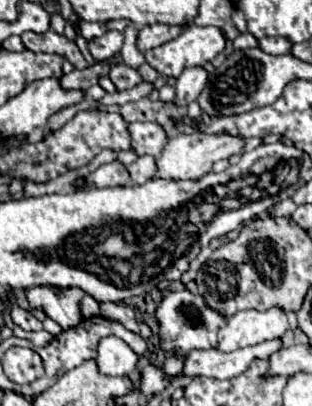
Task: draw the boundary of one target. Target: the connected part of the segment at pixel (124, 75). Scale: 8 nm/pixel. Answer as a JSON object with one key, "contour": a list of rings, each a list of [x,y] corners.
{"contour":[[[117,63],[115,67],[111,67],[109,77],[111,77],[113,85],[115,85],[119,91],[123,91],[123,89],[131,89],[131,87],[135,87],[135,85],[139,85],[139,83],[143,81],[141,75],[139,75],[135,69],[127,67],[125,63]]]}

